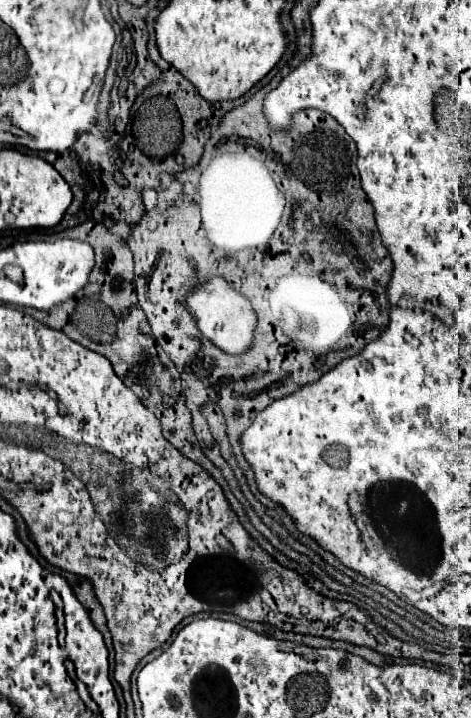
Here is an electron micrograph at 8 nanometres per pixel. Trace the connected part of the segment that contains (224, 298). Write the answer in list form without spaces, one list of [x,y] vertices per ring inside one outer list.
[[[207,277],[203,283],[197,281],[183,295],[183,299],[179,299],[179,303],[191,313],[191,317],[195,317],[197,329],[203,333],[203,337],[207,337],[223,353],[241,355],[251,349],[253,331],[257,325],[257,313],[247,301],[247,297],[241,295],[237,289],[233,289],[225,281],[225,277]]]

